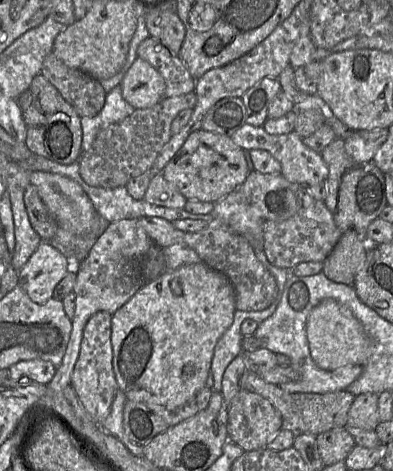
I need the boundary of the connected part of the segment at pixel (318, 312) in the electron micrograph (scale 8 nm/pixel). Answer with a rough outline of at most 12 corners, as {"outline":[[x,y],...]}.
{"outline":[[324,299],[306,332],[325,371],[364,366],[372,342],[352,312]]}

